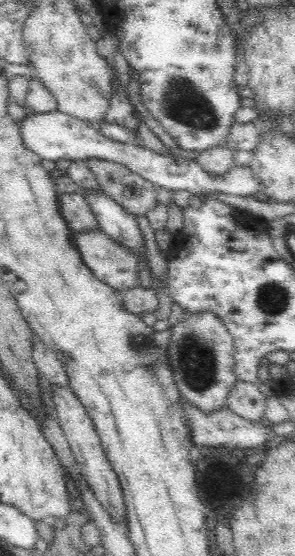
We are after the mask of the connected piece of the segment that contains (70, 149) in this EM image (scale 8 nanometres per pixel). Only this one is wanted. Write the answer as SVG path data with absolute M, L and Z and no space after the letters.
M57 109L48 113L27 114L22 121L17 121L20 126L20 136L25 147L40 157L40 160L56 162L60 159L72 161L88 161L98 159L124 165L129 171L140 175L148 182L154 184L158 189L169 189L178 191L186 189L193 195L199 195L204 191L219 191L234 196L250 198L251 195L260 191L259 181L249 167L233 166L222 177L211 177L202 170L202 167L194 159L178 158L174 156L156 155L144 147L135 143L118 143L108 139L99 133L94 125L84 122L78 118L62 113Z

